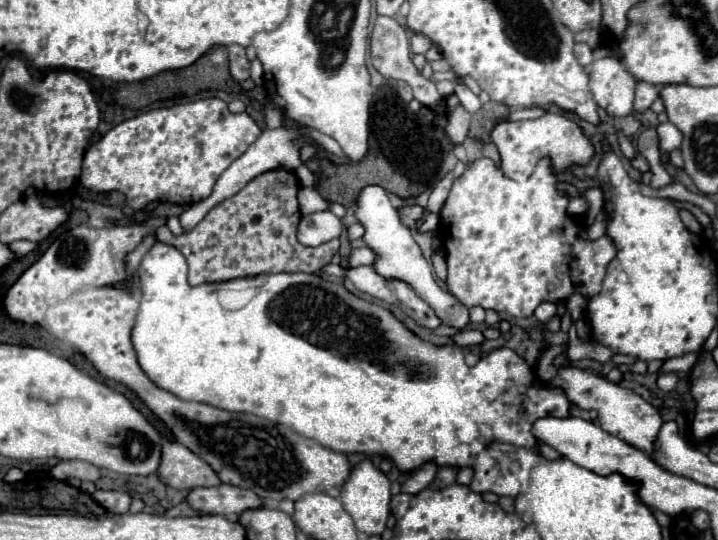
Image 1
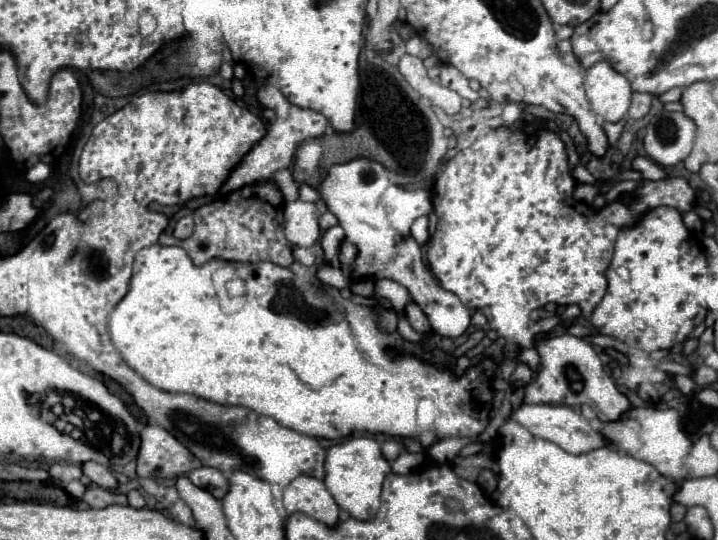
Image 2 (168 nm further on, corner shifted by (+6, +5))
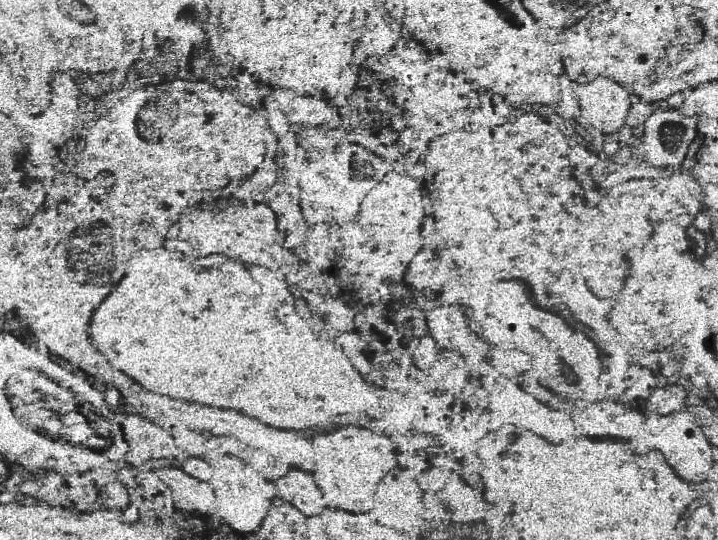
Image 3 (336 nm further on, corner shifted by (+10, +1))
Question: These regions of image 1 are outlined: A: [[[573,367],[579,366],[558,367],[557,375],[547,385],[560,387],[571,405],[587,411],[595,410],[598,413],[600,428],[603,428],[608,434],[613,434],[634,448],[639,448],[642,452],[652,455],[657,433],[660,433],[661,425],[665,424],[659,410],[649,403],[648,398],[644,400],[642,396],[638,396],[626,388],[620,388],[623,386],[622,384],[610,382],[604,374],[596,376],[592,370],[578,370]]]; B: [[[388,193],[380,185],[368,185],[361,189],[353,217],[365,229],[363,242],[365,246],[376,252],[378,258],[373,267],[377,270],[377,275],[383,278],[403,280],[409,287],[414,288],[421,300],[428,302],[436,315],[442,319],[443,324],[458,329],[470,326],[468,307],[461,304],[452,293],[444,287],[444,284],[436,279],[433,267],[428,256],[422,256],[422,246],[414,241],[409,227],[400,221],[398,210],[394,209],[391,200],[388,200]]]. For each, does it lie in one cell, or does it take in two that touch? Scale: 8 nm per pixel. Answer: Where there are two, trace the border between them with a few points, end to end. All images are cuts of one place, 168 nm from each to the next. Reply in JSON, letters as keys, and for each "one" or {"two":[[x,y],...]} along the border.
{"A":"one","B":"one"}

